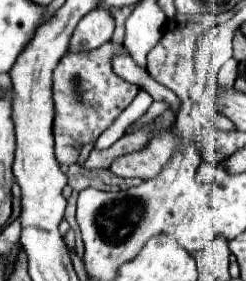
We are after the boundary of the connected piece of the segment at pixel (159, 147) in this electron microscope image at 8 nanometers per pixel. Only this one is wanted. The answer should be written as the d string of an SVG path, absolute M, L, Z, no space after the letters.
M165 129L155 135L155 139L147 145L147 149L115 159L111 165L111 173L119 177L151 179L163 169L163 165L171 159L175 149L177 149L175 133L173 129Z

